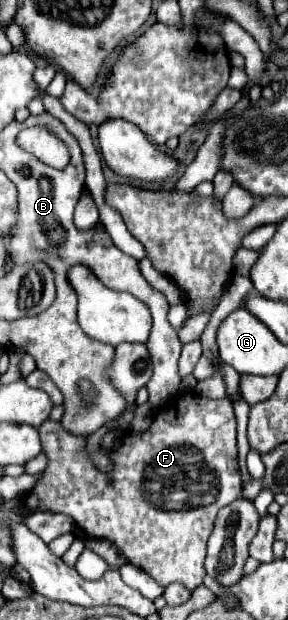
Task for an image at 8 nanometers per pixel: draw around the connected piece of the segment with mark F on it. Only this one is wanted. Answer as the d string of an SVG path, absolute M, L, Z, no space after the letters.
M193 391L177 393L175 399L155 413L149 429L123 435L111 449L103 447L103 453L109 455L113 463L109 473L99 471L89 459L89 453L85 451L87 437L67 433L59 421L45 421L39 427L39 435L43 453L47 455L47 467L43 471L43 481L39 481L39 485L35 485L35 489L31 489L31 493L21 501L29 513L43 511L71 515L83 533L115 543L131 565L149 573L159 585L183 583L189 589L195 589L203 583L207 539L213 531L215 515L221 507L241 495L235 413L231 401L201 399L201 395Z

